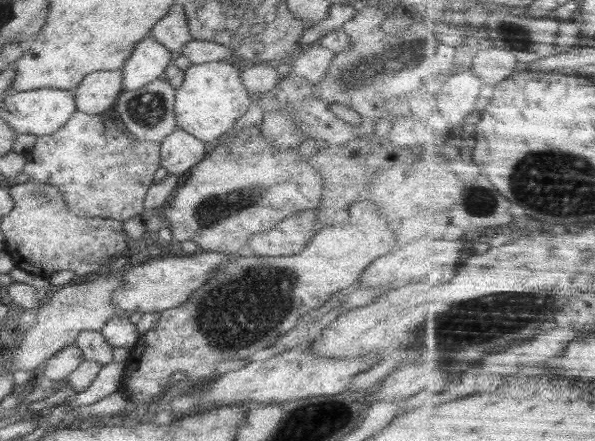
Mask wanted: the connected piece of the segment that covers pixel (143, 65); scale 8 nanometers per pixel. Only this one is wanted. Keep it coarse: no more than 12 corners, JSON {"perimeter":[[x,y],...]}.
{"perimeter":[[151,36],[139,40],[120,69],[122,91],[163,77],[173,53]]}

